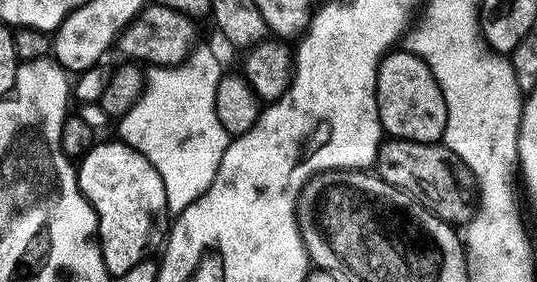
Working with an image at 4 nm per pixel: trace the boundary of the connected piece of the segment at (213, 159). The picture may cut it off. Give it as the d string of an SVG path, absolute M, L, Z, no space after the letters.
M194 47L192 51L179 64L171 64L168 66L153 66L145 72L145 88L141 91L141 96L135 102L135 106L131 106L131 110L127 110L125 116L120 117L116 135L121 143L131 146L135 150L139 150L139 154L143 154L151 162L151 166L155 166L155 170L159 170L159 178L163 178L163 190L167 194L167 206L170 213L176 214L187 210L187 206L191 206L191 202L195 202L195 198L199 198L211 186L211 182L215 178L215 174L219 170L219 162L223 158L223 154L227 150L230 142L230 134L227 130L223 130L223 122L219 122L219 114L215 114L215 90L217 83L221 81L223 69L217 61L217 56L209 48Z

